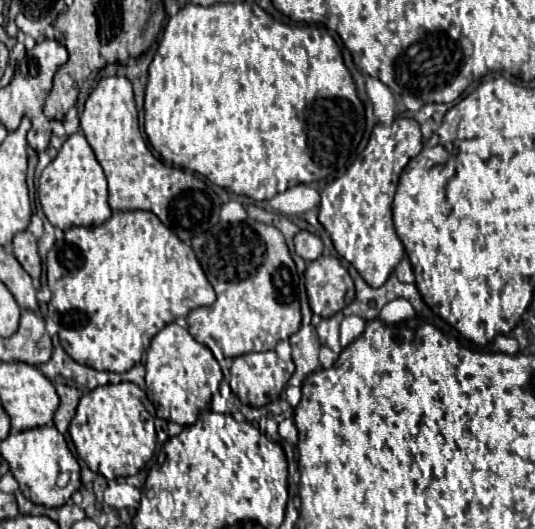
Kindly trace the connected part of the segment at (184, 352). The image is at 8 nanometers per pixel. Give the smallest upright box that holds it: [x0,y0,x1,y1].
[145,322,223,426]

